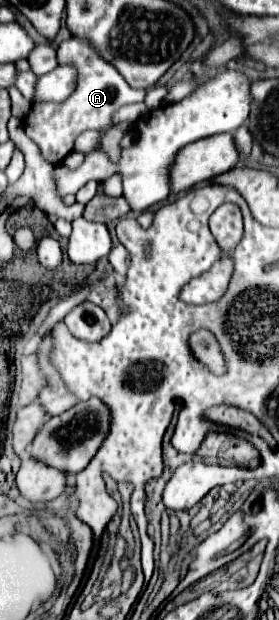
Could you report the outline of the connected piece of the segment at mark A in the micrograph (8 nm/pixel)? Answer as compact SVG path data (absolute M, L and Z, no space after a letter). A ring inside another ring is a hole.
M70 37L60 43L58 47L58 61L72 63L80 71L80 83L76 91L60 101L60 103L34 103L28 117L24 119L24 131L26 135L40 147L44 159L48 159L52 165L58 165L72 149L76 137L86 129L106 129L110 125L112 115L130 103L144 101L146 89L134 89L126 83L126 79L120 75L120 71L106 61L96 47L84 39L84 37Z

